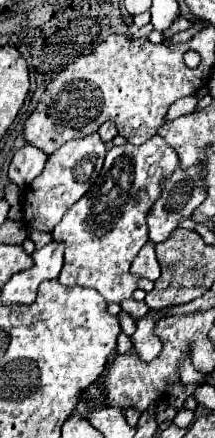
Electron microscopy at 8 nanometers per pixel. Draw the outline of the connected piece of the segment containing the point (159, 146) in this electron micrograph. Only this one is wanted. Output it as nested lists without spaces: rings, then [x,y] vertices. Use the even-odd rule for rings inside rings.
[[[161,136],[141,146],[125,144],[107,152],[103,170],[91,188],[55,226],[53,238],[65,244],[65,264],[59,274],[61,284],[79,284],[95,288],[107,302],[131,298],[137,290],[137,276],[129,272],[135,254],[147,242],[147,212],[161,194],[161,178],[171,176],[177,166],[177,154]]]

